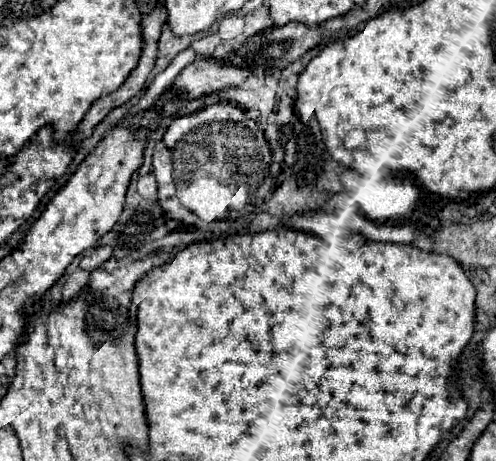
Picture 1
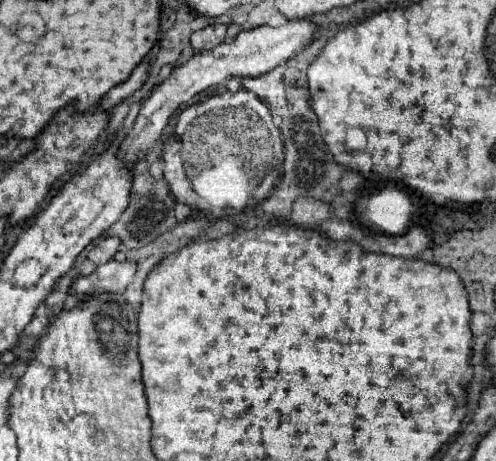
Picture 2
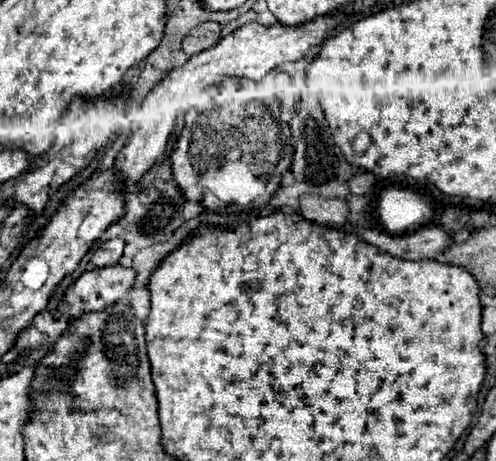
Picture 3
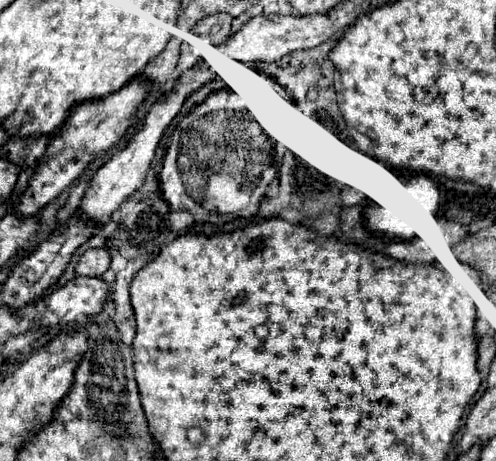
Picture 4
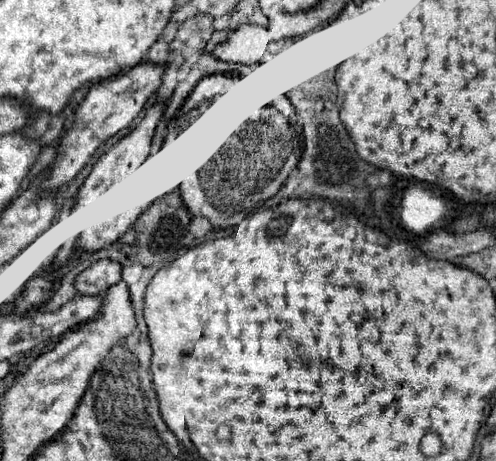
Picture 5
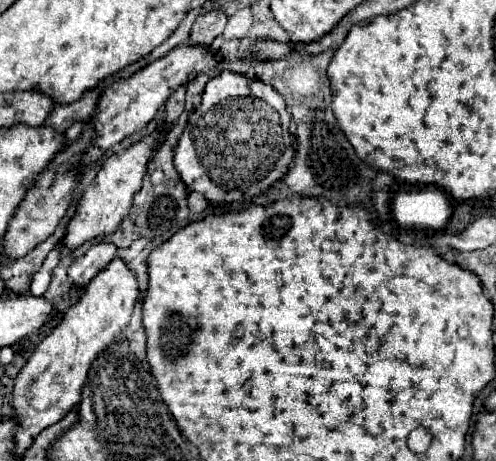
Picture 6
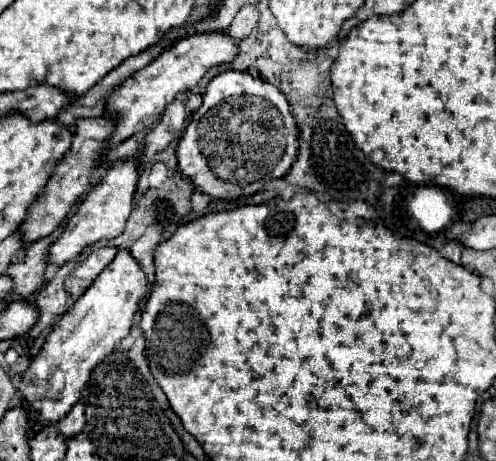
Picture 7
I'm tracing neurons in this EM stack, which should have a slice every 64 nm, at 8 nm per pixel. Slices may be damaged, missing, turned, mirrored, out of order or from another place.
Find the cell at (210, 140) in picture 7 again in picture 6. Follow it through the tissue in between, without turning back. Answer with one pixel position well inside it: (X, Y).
(241, 134)

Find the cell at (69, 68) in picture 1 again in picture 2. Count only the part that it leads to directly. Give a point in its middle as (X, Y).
(74, 26)

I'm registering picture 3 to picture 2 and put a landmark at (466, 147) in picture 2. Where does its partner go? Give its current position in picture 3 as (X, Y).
(471, 146)

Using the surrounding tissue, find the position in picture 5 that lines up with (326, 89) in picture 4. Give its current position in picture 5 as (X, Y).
(325, 106)

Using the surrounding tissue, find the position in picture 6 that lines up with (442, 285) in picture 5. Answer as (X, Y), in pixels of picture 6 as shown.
(430, 282)

